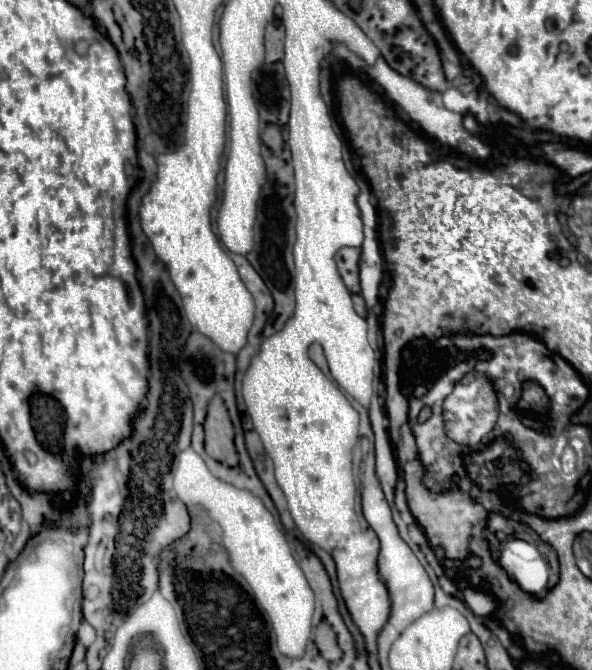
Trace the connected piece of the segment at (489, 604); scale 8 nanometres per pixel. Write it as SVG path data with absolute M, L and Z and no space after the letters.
M465 590L465 592L463 592L463 598L465 598L465 604L467 604L477 616L489 616L489 614L493 614L493 610L495 610L495 606L497 606L497 602L495 602L491 596L487 596L487 594L483 594L483 592L475 592L475 590Z

